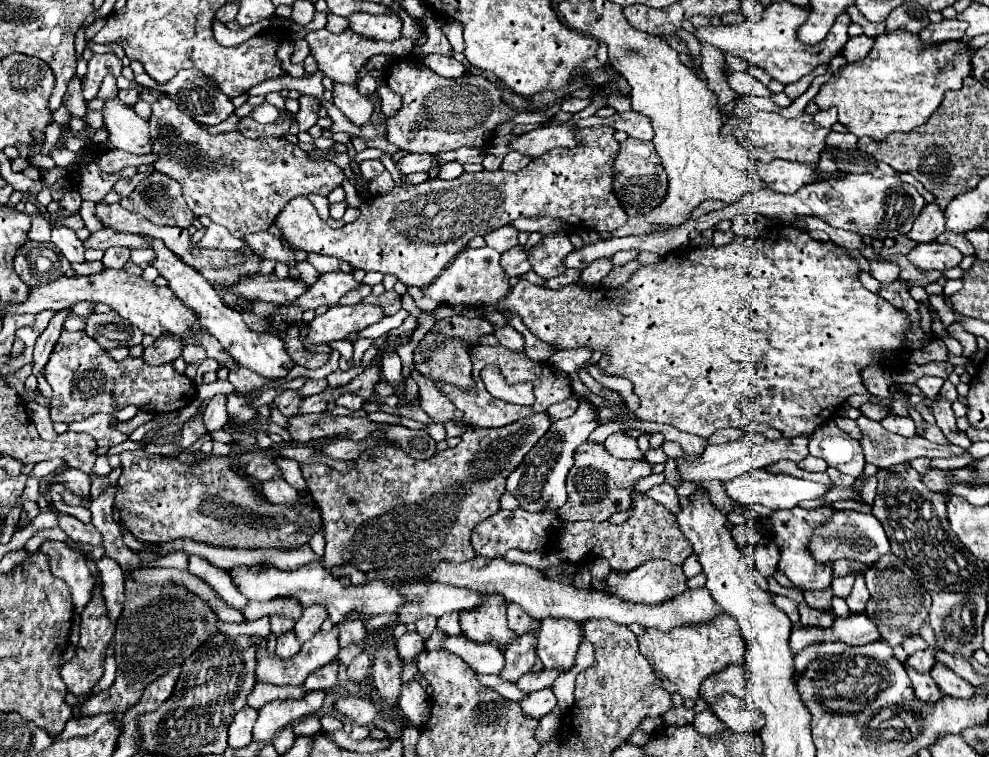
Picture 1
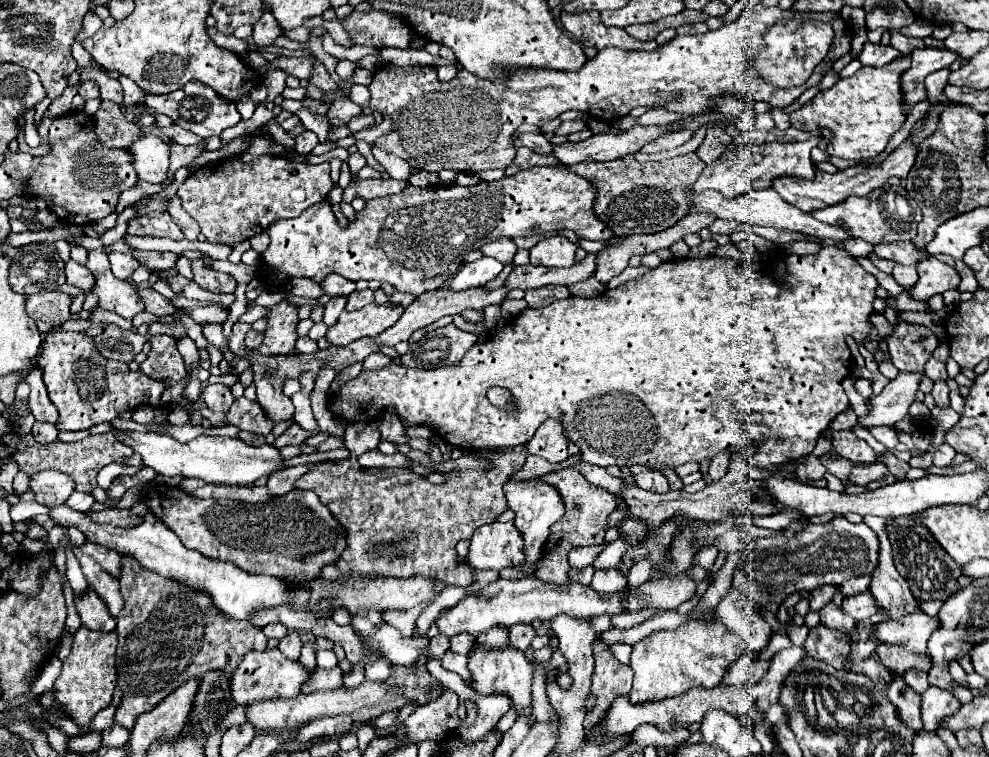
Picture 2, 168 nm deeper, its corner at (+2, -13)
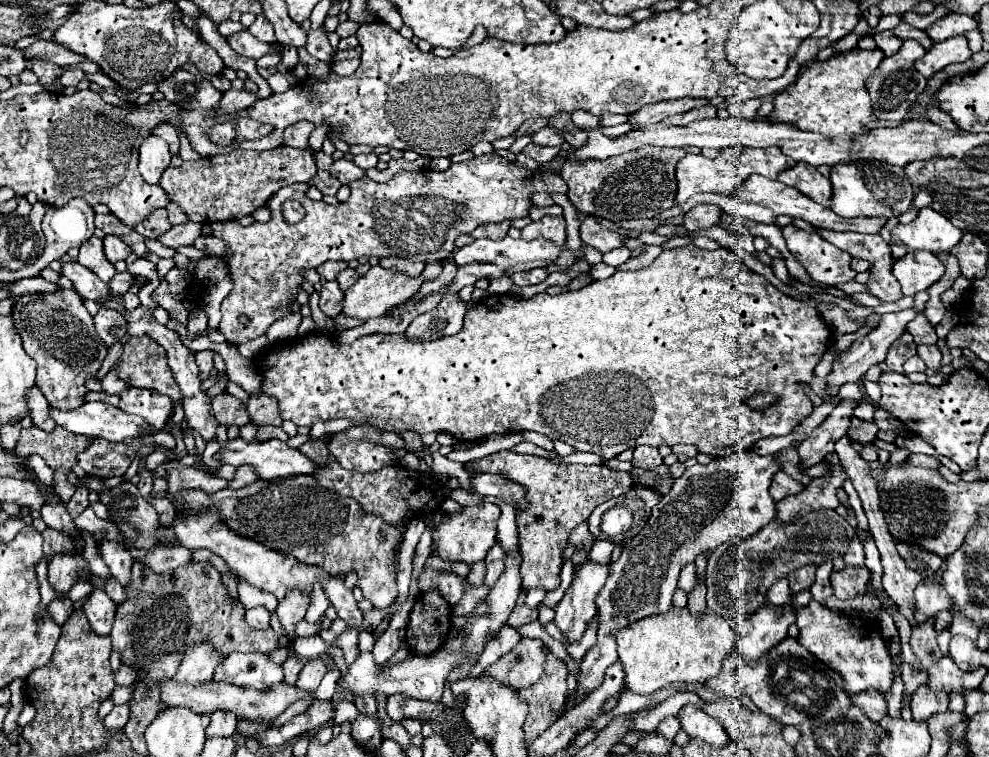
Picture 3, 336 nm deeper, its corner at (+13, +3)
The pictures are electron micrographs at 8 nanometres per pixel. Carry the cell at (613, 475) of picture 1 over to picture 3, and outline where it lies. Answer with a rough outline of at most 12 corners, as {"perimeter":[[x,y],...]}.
{"perimeter":[[501,450],[471,470],[527,488],[523,588],[555,590],[571,532],[629,472]]}

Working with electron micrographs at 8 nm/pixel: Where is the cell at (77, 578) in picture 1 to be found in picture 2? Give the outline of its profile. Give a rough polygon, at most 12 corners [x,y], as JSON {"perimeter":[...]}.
{"perimeter":[[94,592],[76,598],[82,626],[112,632],[116,618]]}

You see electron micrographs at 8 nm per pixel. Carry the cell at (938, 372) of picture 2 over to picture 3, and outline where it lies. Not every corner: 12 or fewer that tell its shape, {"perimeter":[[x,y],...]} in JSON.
{"perimeter":[[919,314],[905,328],[915,344],[937,344],[937,334]]}

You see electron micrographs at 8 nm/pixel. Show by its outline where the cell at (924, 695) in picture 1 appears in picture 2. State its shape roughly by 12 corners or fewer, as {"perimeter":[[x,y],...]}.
{"perimeter":[[900,676],[888,686],[902,724],[922,730],[922,698]]}

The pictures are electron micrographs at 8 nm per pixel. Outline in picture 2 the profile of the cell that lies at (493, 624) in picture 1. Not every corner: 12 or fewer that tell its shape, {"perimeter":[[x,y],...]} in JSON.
{"perimeter":[[524,652],[468,654],[472,688],[504,694],[512,710],[532,714],[532,664]]}

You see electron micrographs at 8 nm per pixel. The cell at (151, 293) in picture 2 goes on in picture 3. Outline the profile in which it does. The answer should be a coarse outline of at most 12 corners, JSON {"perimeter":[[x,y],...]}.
{"perimeter":[[131,272],[115,274],[109,288],[125,294],[135,282]]}

